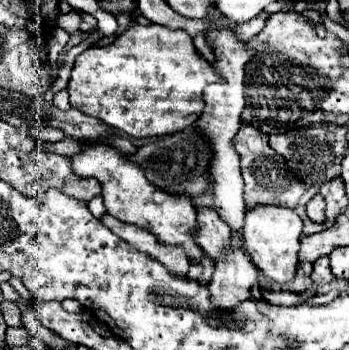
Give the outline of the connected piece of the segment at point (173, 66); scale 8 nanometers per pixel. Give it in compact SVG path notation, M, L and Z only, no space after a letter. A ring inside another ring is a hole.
M151 24L127 28L115 42L101 48L93 46L81 52L75 58L67 92L71 106L83 114L99 118L127 136L149 138L173 134L193 126L203 110L203 88L211 82L221 82L221 76L213 72L211 64L199 54L185 30L171 30L167 26Z

